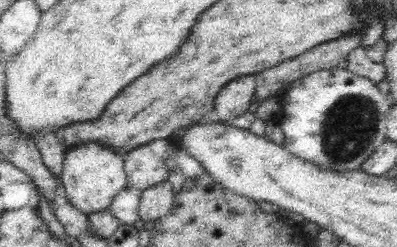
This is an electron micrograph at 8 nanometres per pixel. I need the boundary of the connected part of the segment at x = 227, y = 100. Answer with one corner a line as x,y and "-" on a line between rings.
247,75
227,83
217,95
213,110
202,119
202,123
231,122
248,112
254,101
257,88
255,75

